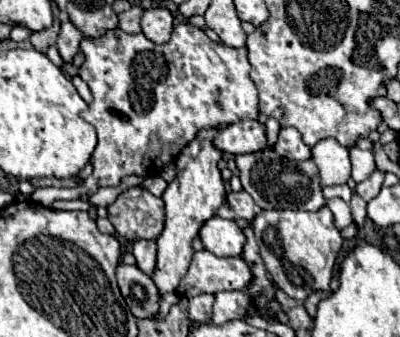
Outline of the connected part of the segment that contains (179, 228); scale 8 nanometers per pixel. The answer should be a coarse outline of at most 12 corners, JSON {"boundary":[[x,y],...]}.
{"boundary":[[198,132],[162,194],[154,284],[176,292],[192,240],[226,200],[214,146]]}

